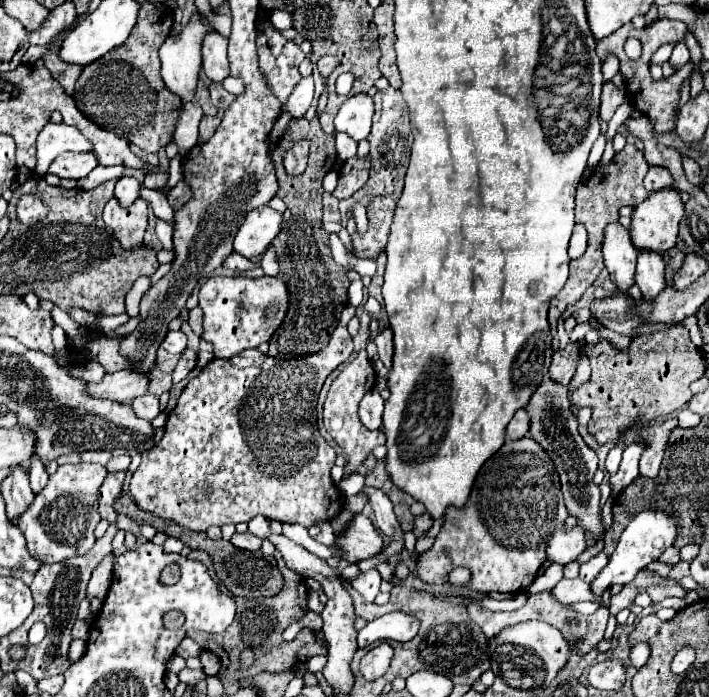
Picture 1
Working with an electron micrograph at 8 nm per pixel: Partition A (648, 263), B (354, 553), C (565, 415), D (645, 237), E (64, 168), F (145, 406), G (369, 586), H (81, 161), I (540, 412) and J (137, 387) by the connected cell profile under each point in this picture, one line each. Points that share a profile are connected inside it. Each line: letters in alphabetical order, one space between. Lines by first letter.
A
B
C I
D
E H
F
G
J

